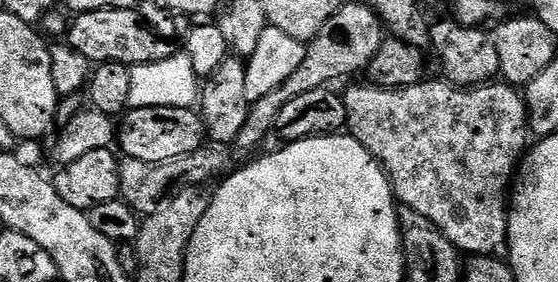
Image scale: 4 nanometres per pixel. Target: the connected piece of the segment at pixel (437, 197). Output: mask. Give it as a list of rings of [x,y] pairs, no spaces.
[[[426,78],[415,86],[406,88],[380,88],[377,84],[362,82],[353,84],[343,92],[345,102],[345,123],[348,135],[353,136],[361,143],[370,154],[381,163],[385,173],[393,182],[394,197],[404,207],[415,210],[415,214],[423,214],[423,218],[435,222],[441,233],[448,238],[457,251],[469,256],[496,256],[500,257],[509,247],[509,210],[511,207],[511,185],[515,180],[515,173],[531,144],[531,129],[529,126],[529,109],[525,97],[514,85],[504,82],[490,82],[480,87],[459,88],[450,84],[444,78],[432,80]]]

